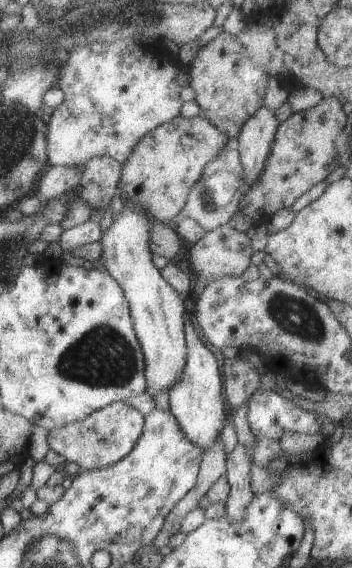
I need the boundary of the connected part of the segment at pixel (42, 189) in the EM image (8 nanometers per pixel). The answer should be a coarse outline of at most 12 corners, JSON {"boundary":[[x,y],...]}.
{"boundary":[[48,166],[34,195],[41,203],[76,192],[82,174],[69,166]]}

